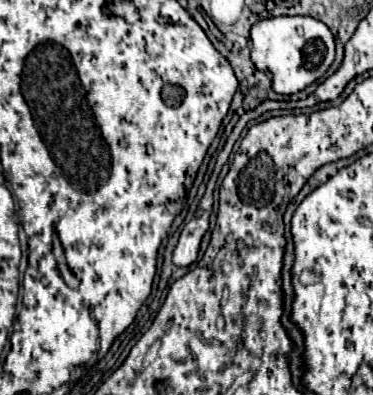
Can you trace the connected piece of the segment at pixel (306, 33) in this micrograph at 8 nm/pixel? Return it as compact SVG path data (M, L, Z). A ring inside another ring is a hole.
M311 16L265 18L251 28L251 60L259 72L271 74L277 94L295 94L319 80L335 58L335 40L325 24Z

